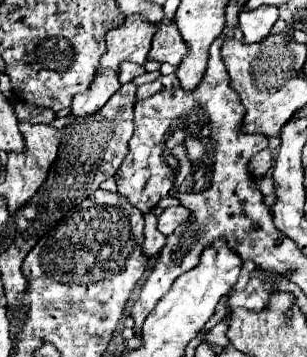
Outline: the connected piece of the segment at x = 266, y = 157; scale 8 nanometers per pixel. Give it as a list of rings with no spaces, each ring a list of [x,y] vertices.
[[[263,149],[249,161],[249,173],[259,179],[271,169],[271,165],[273,165],[273,153],[269,149]]]

